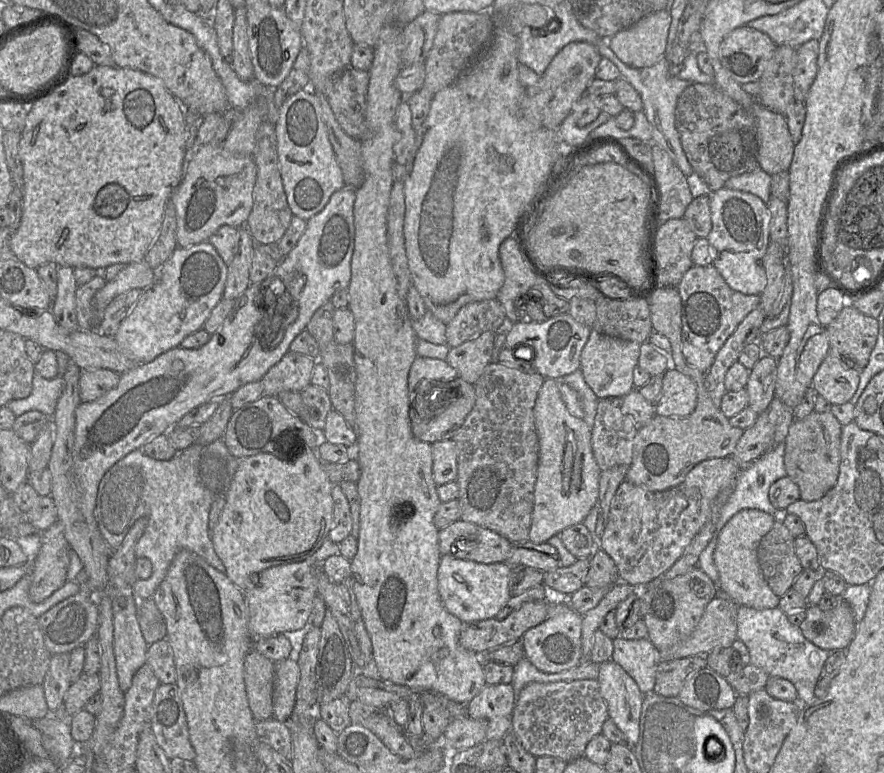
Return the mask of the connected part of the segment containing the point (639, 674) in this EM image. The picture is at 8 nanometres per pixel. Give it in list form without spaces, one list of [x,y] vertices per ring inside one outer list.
[[[648,638],[613,640],[611,660],[620,665],[637,683],[642,694],[653,691],[659,652]]]

